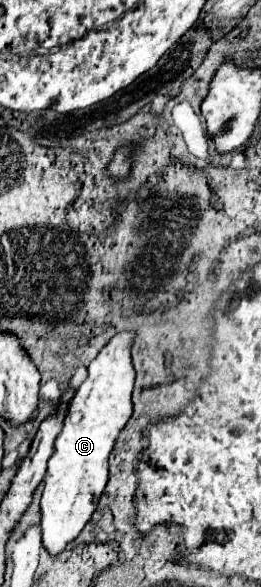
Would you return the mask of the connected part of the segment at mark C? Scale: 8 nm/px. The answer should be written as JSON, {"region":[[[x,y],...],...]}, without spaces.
{"region":[[[117,332],[89,364],[85,382],[77,388],[69,402],[63,432],[55,442],[55,452],[49,458],[45,476],[45,492],[41,498],[41,528],[43,546],[49,554],[59,554],[67,542],[75,540],[97,508],[99,496],[107,484],[107,458],[115,438],[131,418],[131,392],[135,370],[131,364],[135,332]]]}

